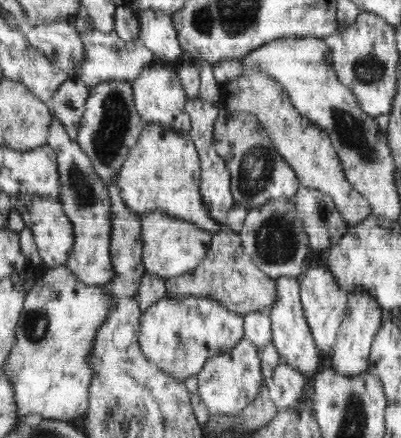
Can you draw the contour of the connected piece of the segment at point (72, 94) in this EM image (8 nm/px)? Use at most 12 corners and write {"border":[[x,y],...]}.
{"border":[[69,76],[49,106],[73,142],[86,111],[87,85]]}

